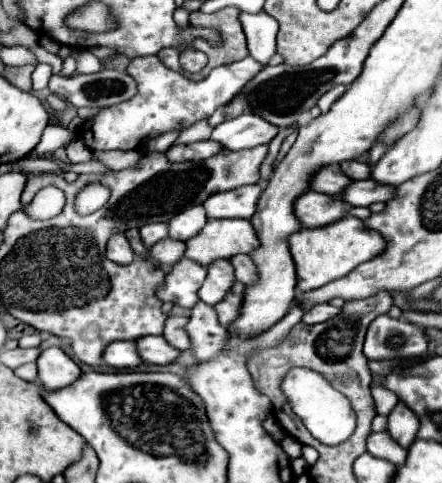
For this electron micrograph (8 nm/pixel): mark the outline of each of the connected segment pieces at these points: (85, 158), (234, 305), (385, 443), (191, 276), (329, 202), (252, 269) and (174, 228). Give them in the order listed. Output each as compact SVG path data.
M75 140L75 142L71 142L71 146L67 146L65 150L67 150L67 156L69 156L71 164L89 162L89 160L93 160L93 158L95 158L95 156L93 156L93 152L91 152L89 148L85 148L85 144L83 144L81 140Z
M235 282L235 288L231 288L231 292L225 296L225 300L221 300L219 304L215 304L215 310L219 314L219 322L221 326L231 326L239 314L241 314L241 304L243 304L243 294L245 294L245 286Z
M373 432L367 440L367 452L379 458L387 458L397 466L403 466L407 458L407 448L399 446L389 432Z
M189 258L179 260L173 270L165 276L165 286L157 292L163 302L173 302L185 308L193 308L199 300L197 292L207 278L207 268L195 264Z
M309 190L295 202L295 212L299 214L299 220L305 228L321 228L345 218L349 204L341 196Z
M235 256L229 260L235 268L235 276L239 282L243 282L245 286L255 284L257 282L257 266L251 260L251 256Z
M191 206L169 220L169 232L171 232L171 238L175 238L175 240L189 240L189 238L197 236L205 224L207 224L205 208Z

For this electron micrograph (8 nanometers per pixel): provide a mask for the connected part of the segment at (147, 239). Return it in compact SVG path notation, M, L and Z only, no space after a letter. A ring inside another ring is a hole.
M147 224L147 226L143 226L139 232L141 232L141 236L143 236L143 242L147 244L147 248L151 248L153 244L157 244L159 240L165 240L165 238L169 238L167 224Z

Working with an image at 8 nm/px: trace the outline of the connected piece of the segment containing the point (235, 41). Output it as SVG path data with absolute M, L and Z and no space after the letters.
M221 8L213 14L201 14L201 12L191 12L189 14L189 22L191 26L201 26L201 28L213 28L221 34L221 46L211 46L207 40L203 38L195 38L191 42L191 48L201 50L207 54L209 62L207 66L197 72L197 74L185 74L191 80L201 80L203 76L207 76L213 68L217 66L225 66L225 64L233 64L237 60L243 60L249 52L247 52L247 42L245 42L245 34L239 22L239 8Z

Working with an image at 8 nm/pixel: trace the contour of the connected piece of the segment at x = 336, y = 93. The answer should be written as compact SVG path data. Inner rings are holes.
M339 84L339 86L331 88L327 94L323 94L323 96L319 98L319 102L317 102L317 106L321 108L321 112L325 114L325 112L331 108L331 104L333 104L333 102L343 94L343 92L345 92L345 86L341 86L341 84Z

